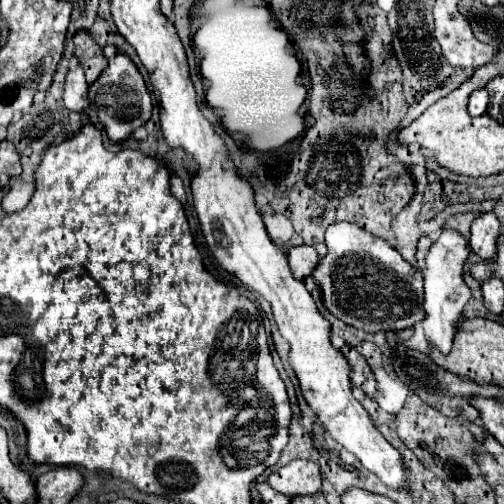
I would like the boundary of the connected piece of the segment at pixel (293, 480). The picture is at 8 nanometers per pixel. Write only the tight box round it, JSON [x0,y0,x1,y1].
[268,460,320,496]

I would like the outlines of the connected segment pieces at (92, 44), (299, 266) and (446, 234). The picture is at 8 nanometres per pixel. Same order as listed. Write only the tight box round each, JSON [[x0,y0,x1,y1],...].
[[74,30,108,84],[288,246,320,280],[424,228,470,352]]

